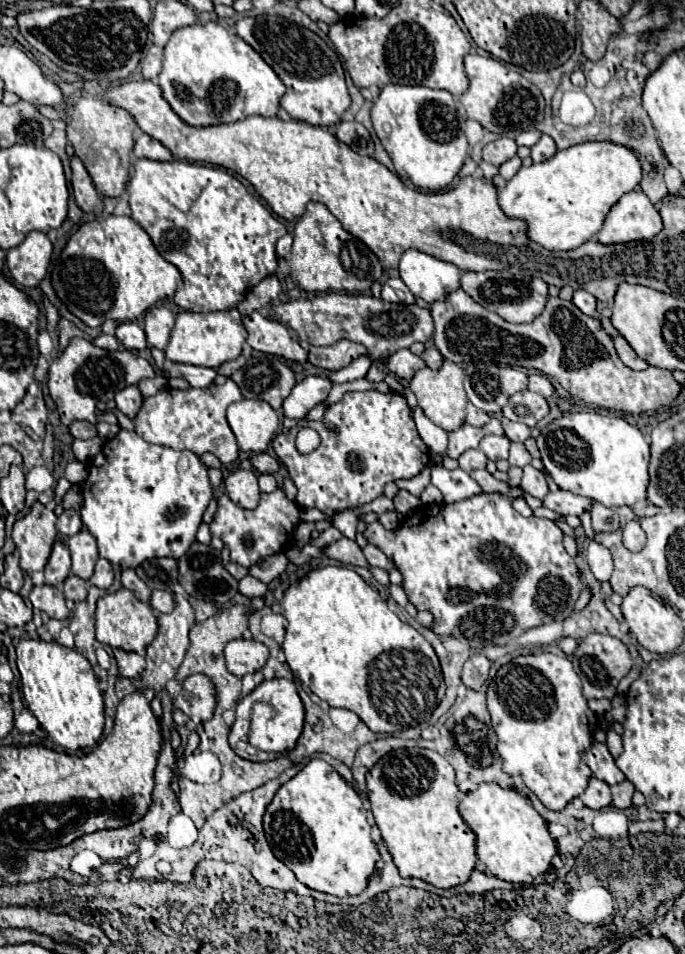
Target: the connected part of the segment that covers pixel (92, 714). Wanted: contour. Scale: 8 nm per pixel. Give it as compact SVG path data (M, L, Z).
M25 639L17 645L17 667L25 705L51 739L69 753L95 747L101 739L105 719L99 681L89 661L75 649L67 649L57 641Z

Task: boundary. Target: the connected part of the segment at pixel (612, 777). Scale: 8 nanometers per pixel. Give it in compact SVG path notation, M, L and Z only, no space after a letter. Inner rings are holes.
M593 743L591 749L583 755L583 761L589 765L593 775L597 779L605 781L607 785L615 785L615 783L625 781L625 775L615 765L615 761L613 761L605 743Z

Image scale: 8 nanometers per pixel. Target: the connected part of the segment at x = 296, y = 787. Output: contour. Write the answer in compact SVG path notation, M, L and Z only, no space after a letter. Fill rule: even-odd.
M311 759L293 779L279 787L267 805L263 827L273 855L309 889L329 895L359 895L379 859L359 795L323 759Z

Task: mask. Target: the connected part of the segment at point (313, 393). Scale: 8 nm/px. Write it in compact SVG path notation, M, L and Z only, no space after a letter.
M305 377L301 383L297 383L291 391L291 395L283 401L283 415L289 419L303 419L317 403L325 401L331 391L331 383L325 377Z

